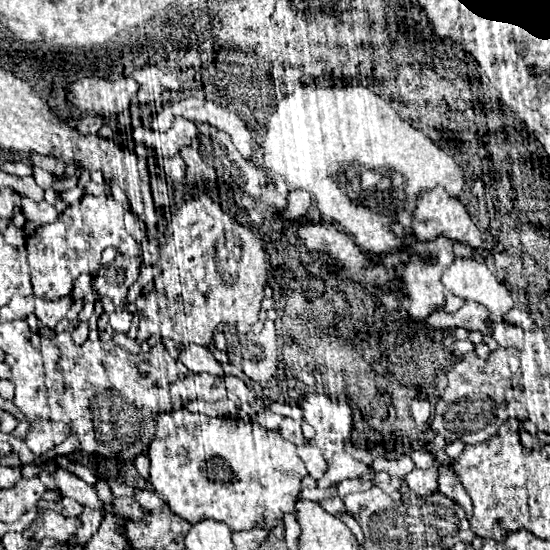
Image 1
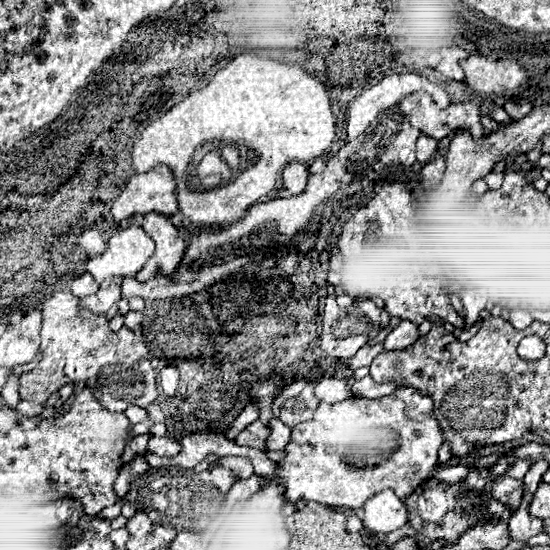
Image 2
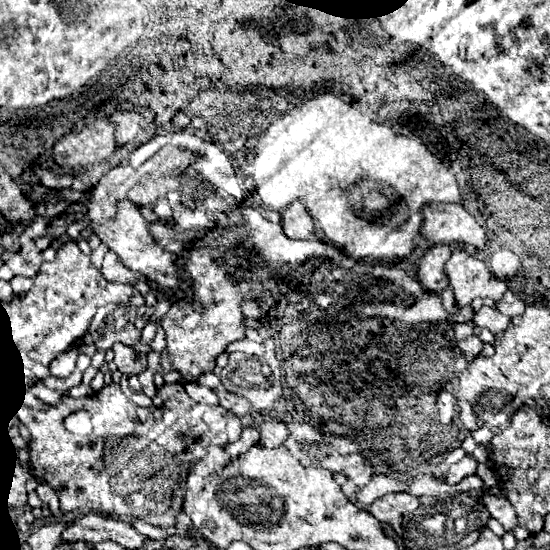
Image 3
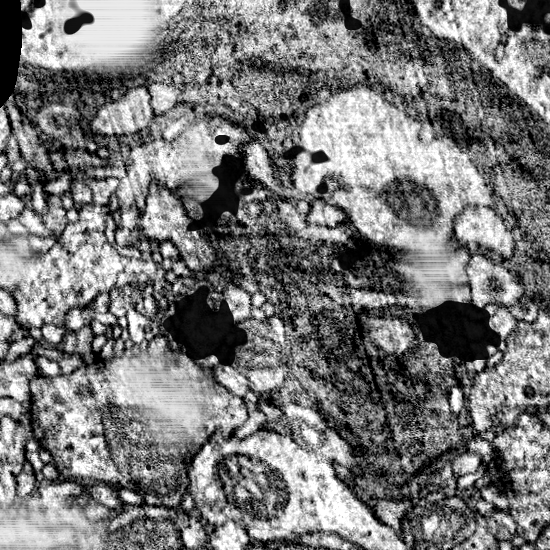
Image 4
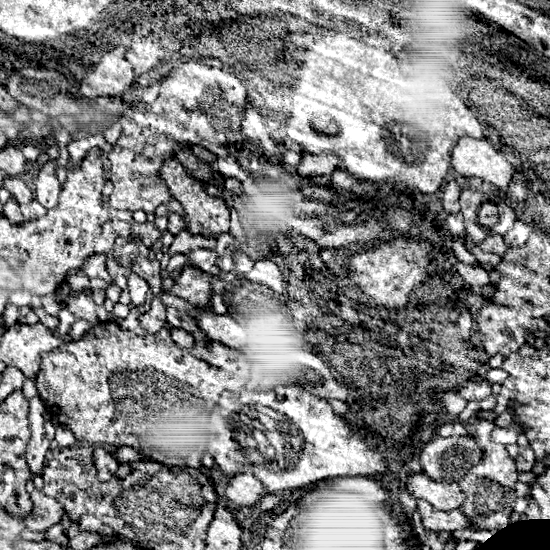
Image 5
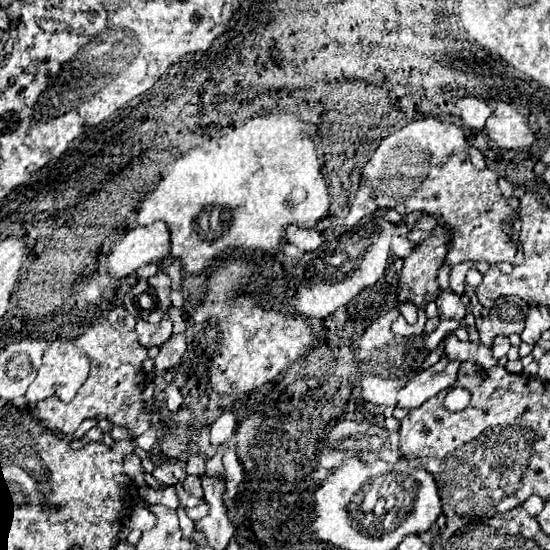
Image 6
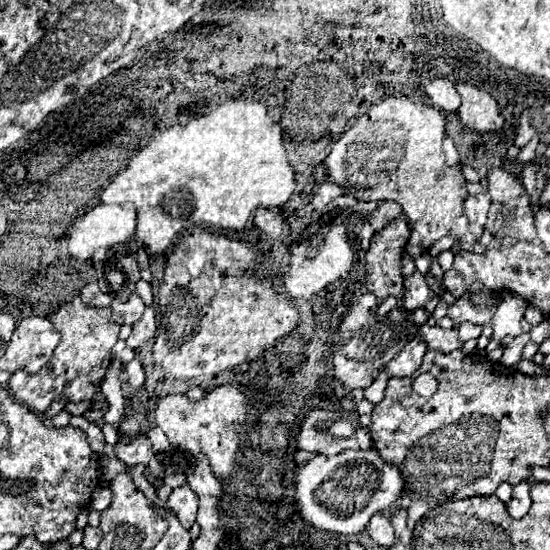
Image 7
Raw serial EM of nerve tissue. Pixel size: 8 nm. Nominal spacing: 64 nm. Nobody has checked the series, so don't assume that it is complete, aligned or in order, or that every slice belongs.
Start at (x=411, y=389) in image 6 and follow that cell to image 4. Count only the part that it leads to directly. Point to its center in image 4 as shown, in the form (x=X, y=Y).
(x=224, y=375)

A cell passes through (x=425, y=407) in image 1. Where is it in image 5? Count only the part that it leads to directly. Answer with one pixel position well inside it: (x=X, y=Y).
(x=464, y=323)

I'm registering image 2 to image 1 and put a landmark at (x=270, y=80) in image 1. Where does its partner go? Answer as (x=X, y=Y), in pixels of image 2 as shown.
(x=334, y=54)

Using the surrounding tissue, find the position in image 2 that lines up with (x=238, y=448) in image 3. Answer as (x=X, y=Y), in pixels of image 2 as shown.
(x=375, y=397)

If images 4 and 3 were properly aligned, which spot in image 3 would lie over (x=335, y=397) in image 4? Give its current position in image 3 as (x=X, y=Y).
(x=328, y=409)

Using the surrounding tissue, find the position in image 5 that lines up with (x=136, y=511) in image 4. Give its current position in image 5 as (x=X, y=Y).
(x=152, y=470)

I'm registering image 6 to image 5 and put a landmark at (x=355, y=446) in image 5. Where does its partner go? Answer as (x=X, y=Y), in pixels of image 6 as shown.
(x=296, y=518)

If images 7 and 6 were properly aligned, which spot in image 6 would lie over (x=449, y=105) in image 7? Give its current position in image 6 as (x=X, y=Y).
(x=475, y=121)

